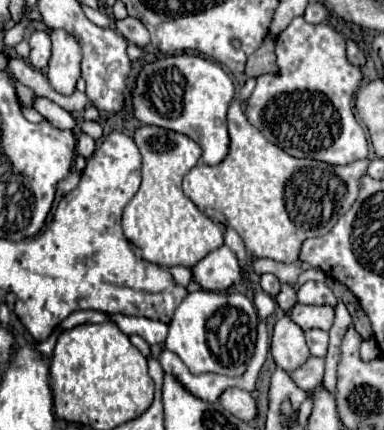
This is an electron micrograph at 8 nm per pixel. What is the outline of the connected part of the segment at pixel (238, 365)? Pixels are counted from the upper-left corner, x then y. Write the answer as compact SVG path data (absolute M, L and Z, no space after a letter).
M194 291L188 293L174 311L164 347L176 353L194 375L218 373L226 377L242 377L254 355L256 325L256 307L244 293L234 291L226 295L218 291Z

